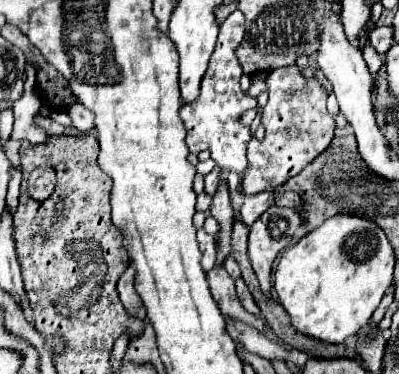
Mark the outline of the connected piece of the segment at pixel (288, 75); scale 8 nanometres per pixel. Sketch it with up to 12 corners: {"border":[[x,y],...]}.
{"border":[[296,66],[266,78],[266,138],[242,194],[276,190],[334,138],[326,90]]}

